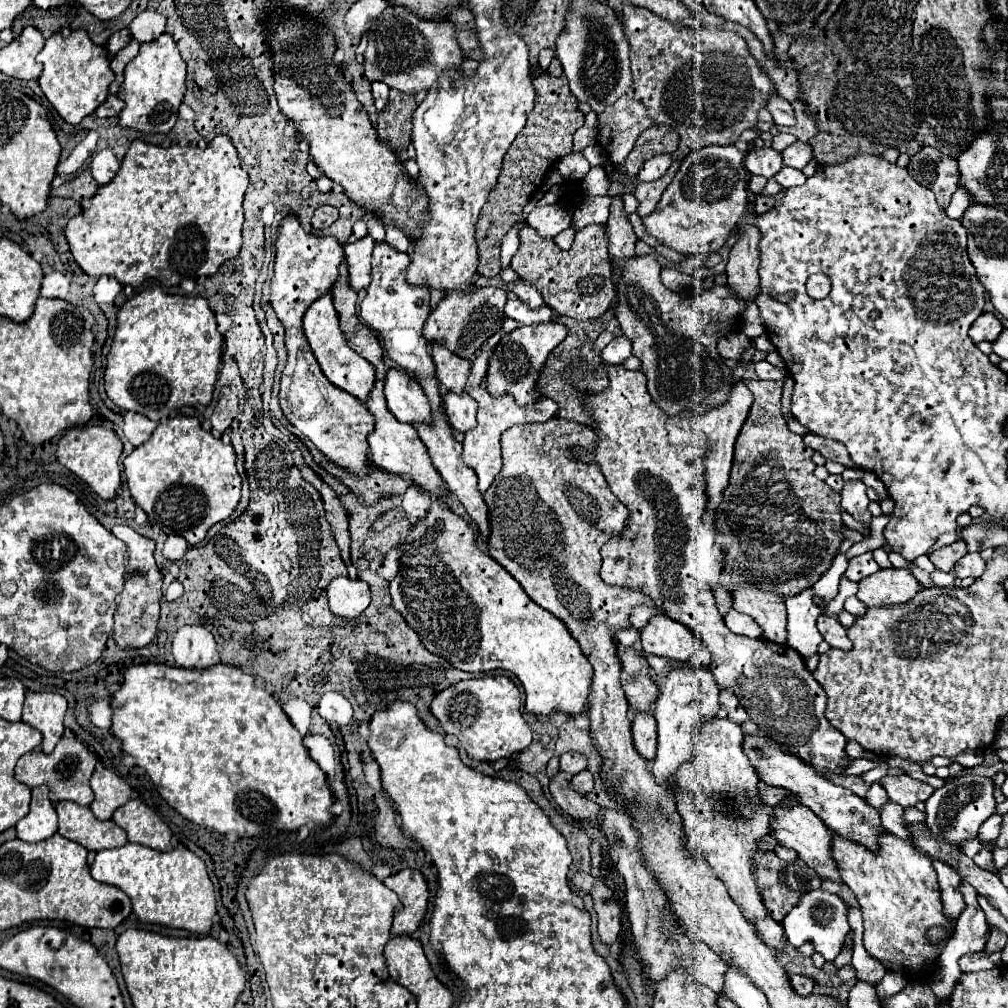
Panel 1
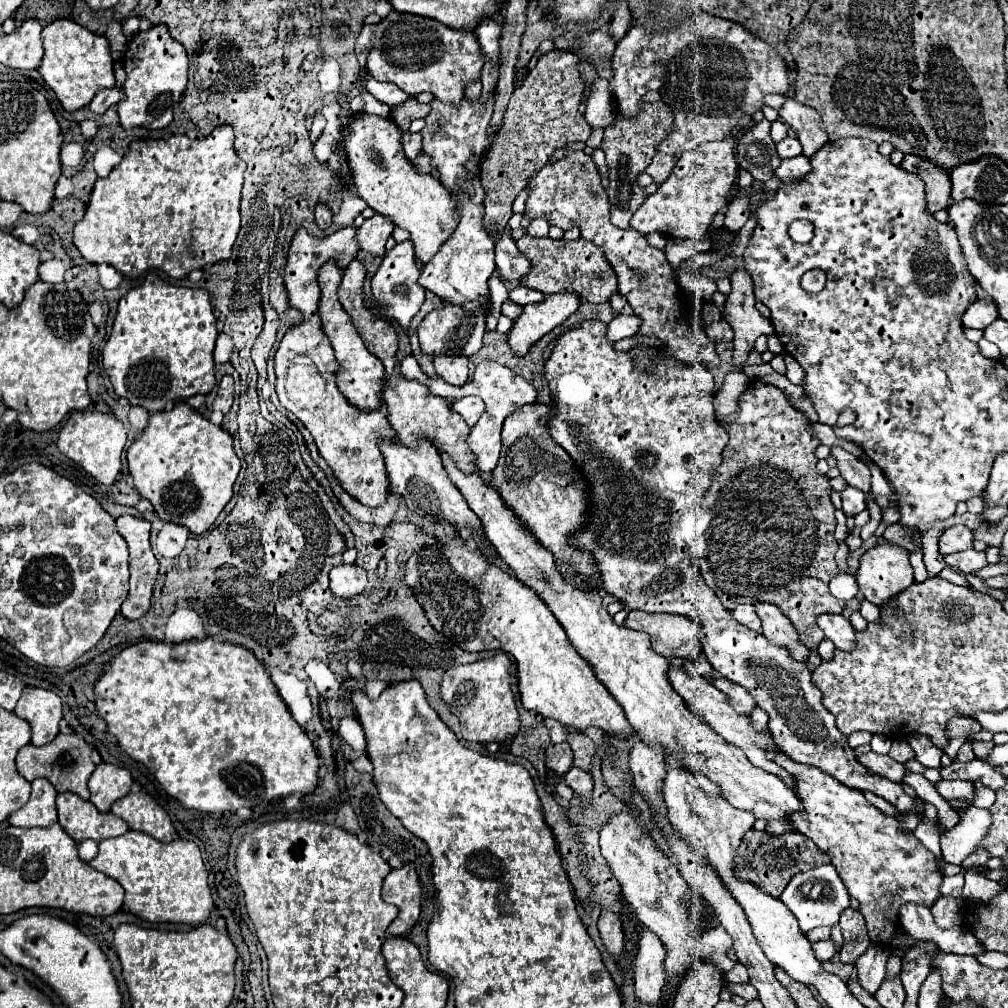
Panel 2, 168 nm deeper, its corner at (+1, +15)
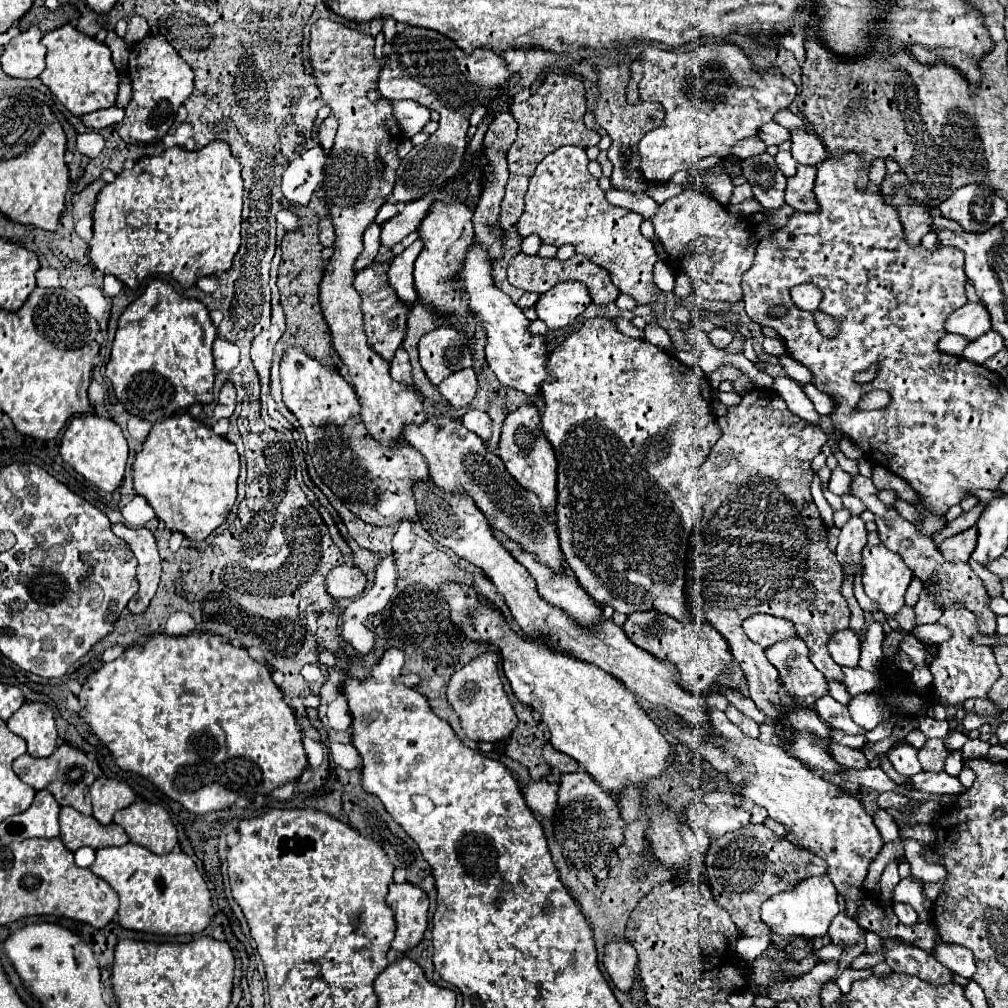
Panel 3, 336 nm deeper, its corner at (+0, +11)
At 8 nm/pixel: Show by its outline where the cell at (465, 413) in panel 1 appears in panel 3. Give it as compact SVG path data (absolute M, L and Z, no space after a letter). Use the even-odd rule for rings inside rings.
M468 408L466 416L462 418L462 424L464 424L470 432L478 434L484 442L490 440L492 420L490 420L490 416L488 416L486 412L482 412L482 410L474 410L474 408Z

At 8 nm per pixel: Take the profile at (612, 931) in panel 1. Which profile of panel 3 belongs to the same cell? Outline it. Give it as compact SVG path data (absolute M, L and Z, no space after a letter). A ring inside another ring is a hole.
M610 942L606 946L606 956L604 956L604 966L606 972L610 974L614 986L622 992L630 992L632 982L634 982L634 970L636 970L636 950L628 942Z

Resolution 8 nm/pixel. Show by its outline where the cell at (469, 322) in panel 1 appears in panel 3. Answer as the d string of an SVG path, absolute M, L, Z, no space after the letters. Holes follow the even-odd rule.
M436 328L424 334L418 352L420 364L434 386L472 364L472 342L466 338L464 328Z

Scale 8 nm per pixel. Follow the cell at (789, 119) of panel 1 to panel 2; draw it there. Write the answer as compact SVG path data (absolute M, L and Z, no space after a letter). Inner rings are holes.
M785 96L785 104L779 108L779 116L797 130L797 138L801 140L803 154L807 158L811 158L827 142L819 114L795 98Z

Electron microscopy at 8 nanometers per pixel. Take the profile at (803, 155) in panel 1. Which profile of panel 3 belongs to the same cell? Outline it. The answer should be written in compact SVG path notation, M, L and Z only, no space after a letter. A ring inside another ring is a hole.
M778 152L774 160L776 160L778 170L780 170L786 178L794 176L794 172L796 172L796 160L792 158L792 154L790 154L790 152Z

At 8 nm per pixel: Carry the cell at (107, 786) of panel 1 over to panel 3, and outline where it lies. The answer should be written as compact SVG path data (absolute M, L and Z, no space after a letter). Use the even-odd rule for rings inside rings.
M98 778L90 786L90 798L94 806L94 818L108 826L114 818L114 812L128 808L136 800L136 794L124 782L112 778Z

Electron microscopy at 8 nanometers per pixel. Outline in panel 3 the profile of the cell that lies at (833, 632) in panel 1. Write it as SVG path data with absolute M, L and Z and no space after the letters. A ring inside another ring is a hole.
M840 630L830 638L828 650L838 666L856 668L860 658L860 638L852 630Z

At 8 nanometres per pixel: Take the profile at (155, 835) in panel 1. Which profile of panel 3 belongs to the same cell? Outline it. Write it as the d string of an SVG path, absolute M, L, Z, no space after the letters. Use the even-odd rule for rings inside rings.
M136 802L130 808L118 810L114 822L126 830L132 842L146 846L154 854L168 854L178 844L176 828L168 812L158 804Z

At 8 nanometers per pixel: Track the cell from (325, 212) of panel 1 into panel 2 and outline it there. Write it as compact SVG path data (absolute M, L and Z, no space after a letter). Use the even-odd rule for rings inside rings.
M317 204L315 206L315 222L319 228L329 228L331 226L331 218L333 218L333 212L327 204Z

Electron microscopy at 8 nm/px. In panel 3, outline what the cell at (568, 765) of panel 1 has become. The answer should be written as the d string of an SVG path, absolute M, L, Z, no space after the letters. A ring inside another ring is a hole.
M552 744L544 746L544 758L552 768L558 768L560 772L576 772L578 770L578 762L558 750L552 748Z

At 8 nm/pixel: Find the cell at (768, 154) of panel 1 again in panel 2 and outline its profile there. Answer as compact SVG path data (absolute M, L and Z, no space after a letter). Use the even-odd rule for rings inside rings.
M763 120L747 130L737 142L737 162L741 168L749 170L751 176L759 182L767 182L781 158L777 156L775 142L769 136L769 122Z

